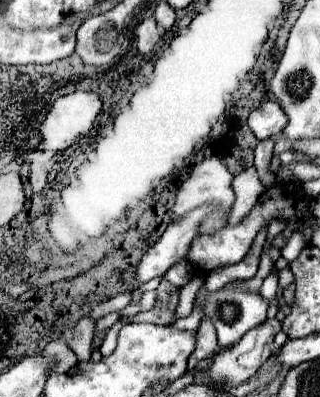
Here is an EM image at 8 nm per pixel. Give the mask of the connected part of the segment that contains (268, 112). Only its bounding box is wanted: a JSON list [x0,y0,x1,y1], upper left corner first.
[248,100,288,140]

